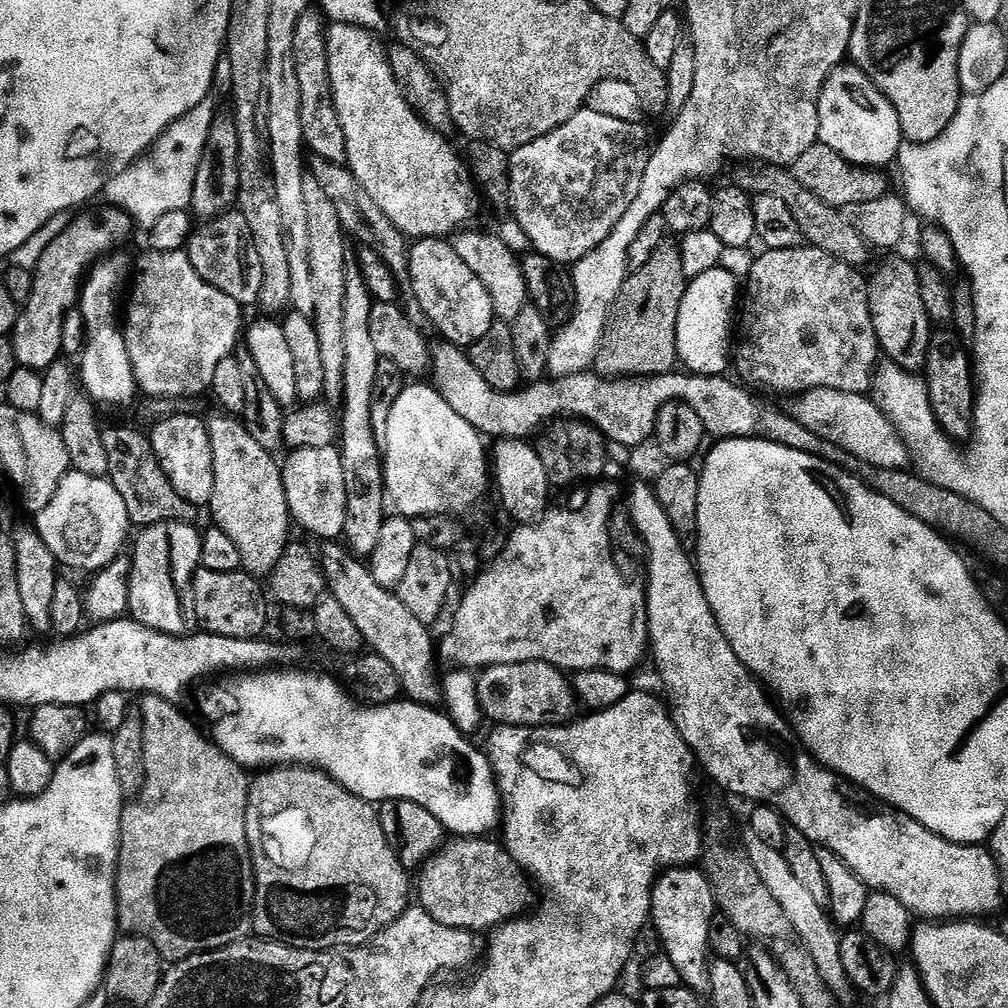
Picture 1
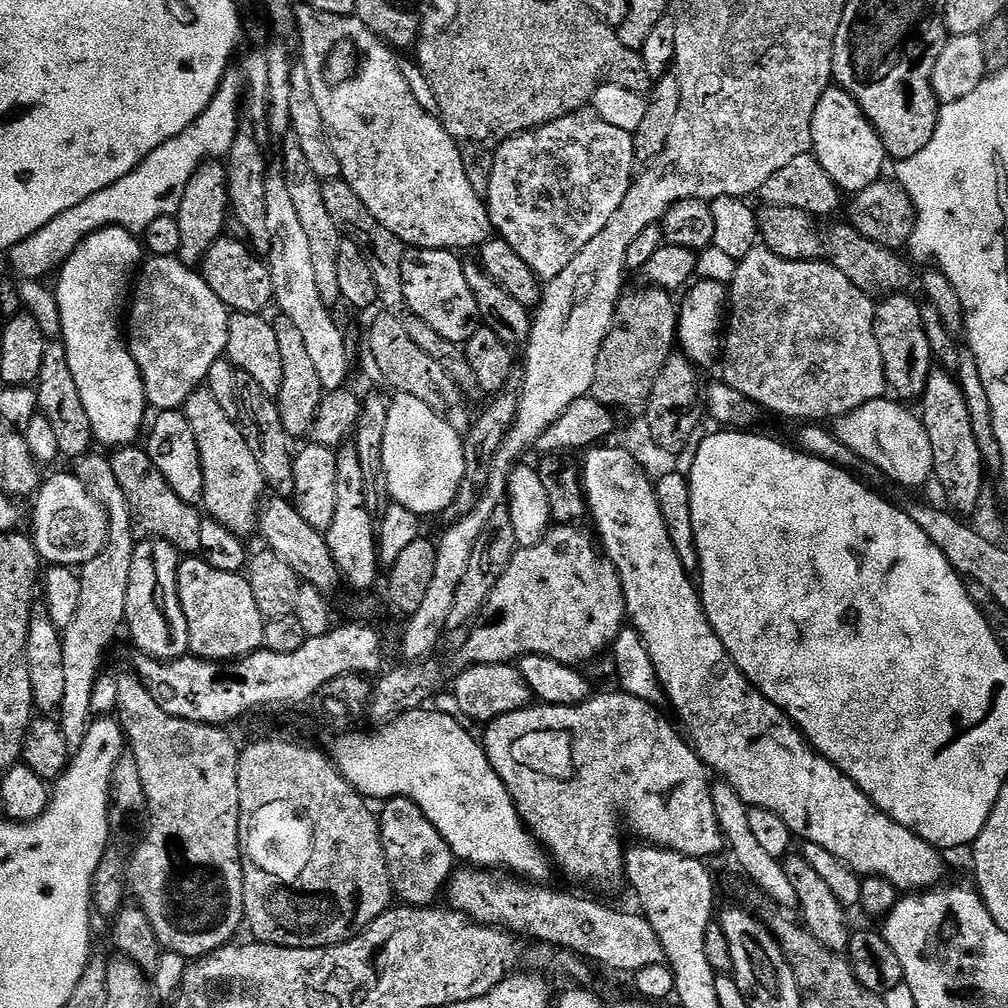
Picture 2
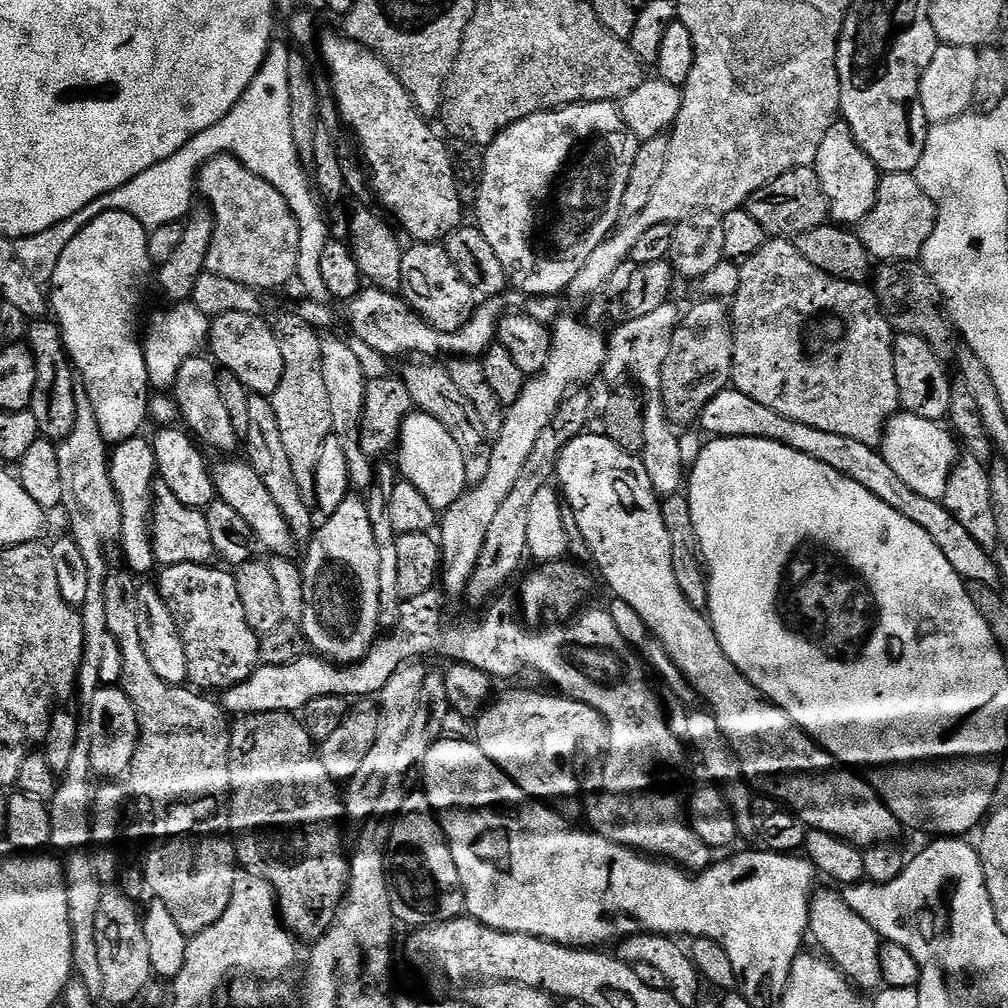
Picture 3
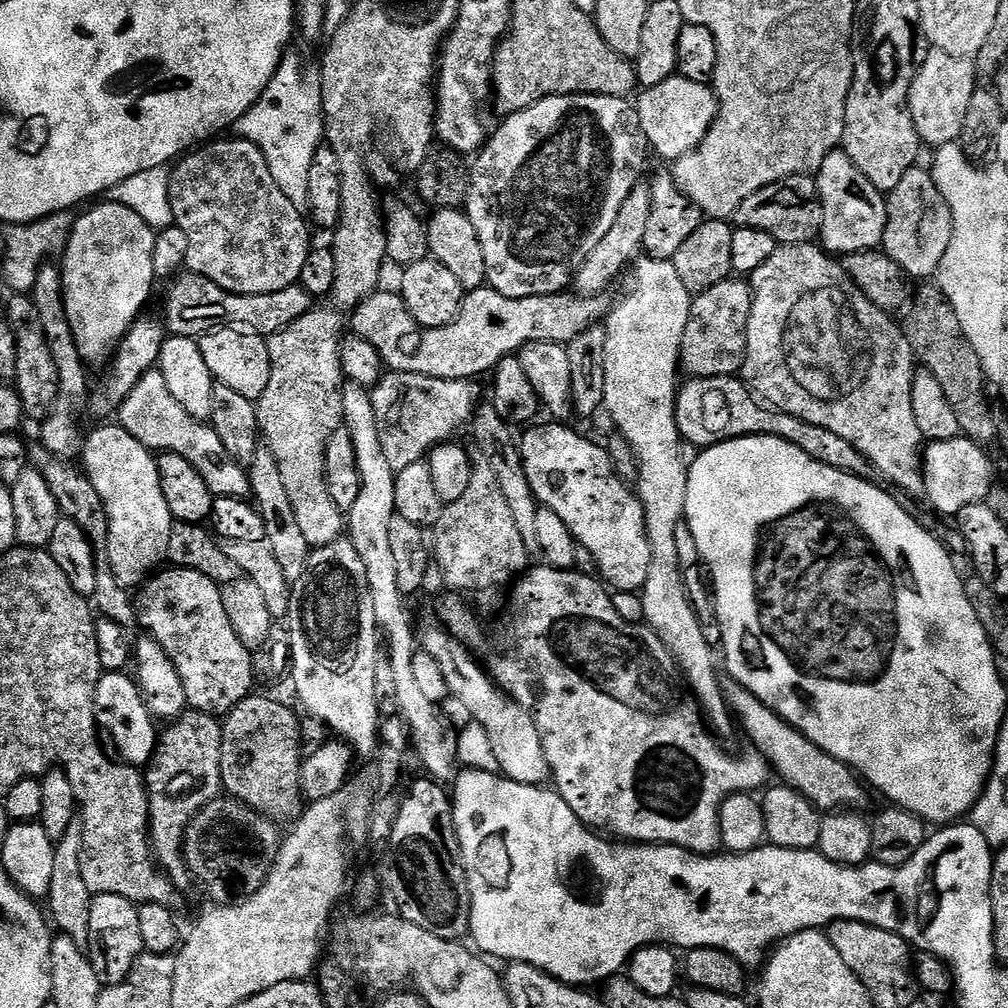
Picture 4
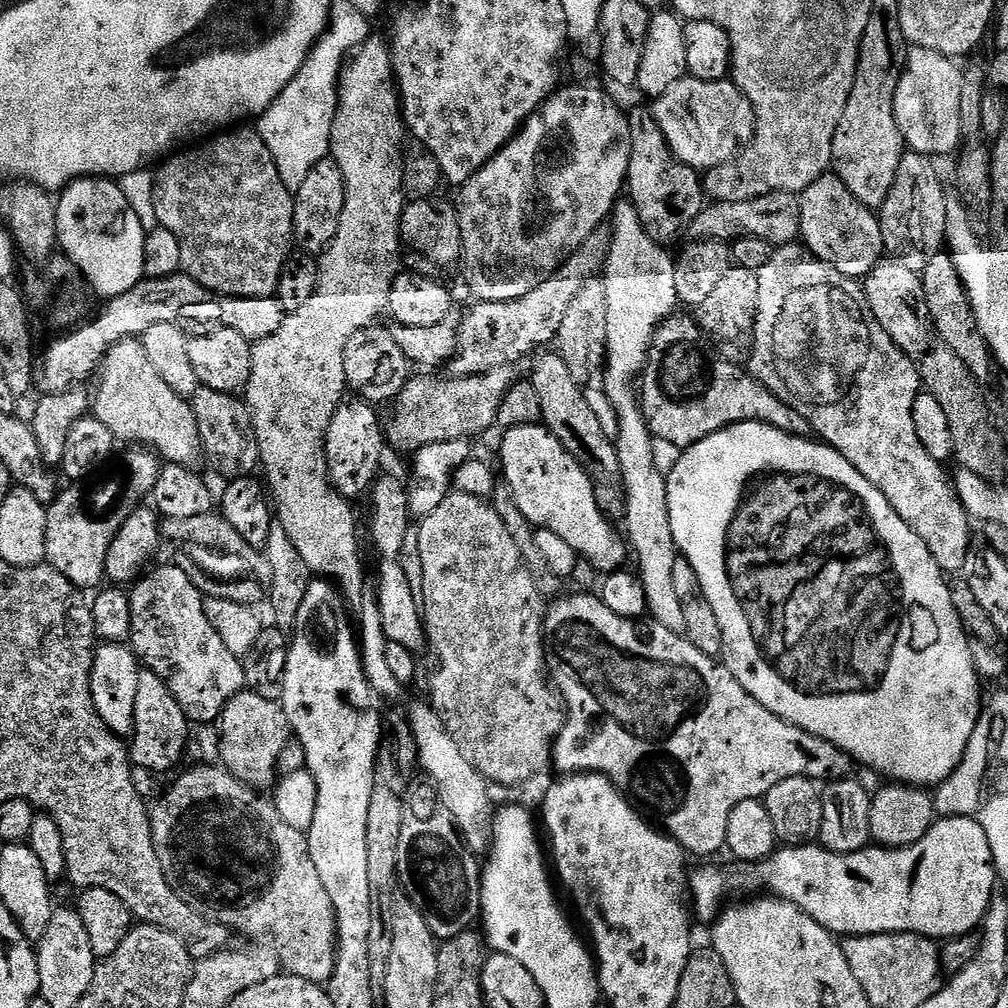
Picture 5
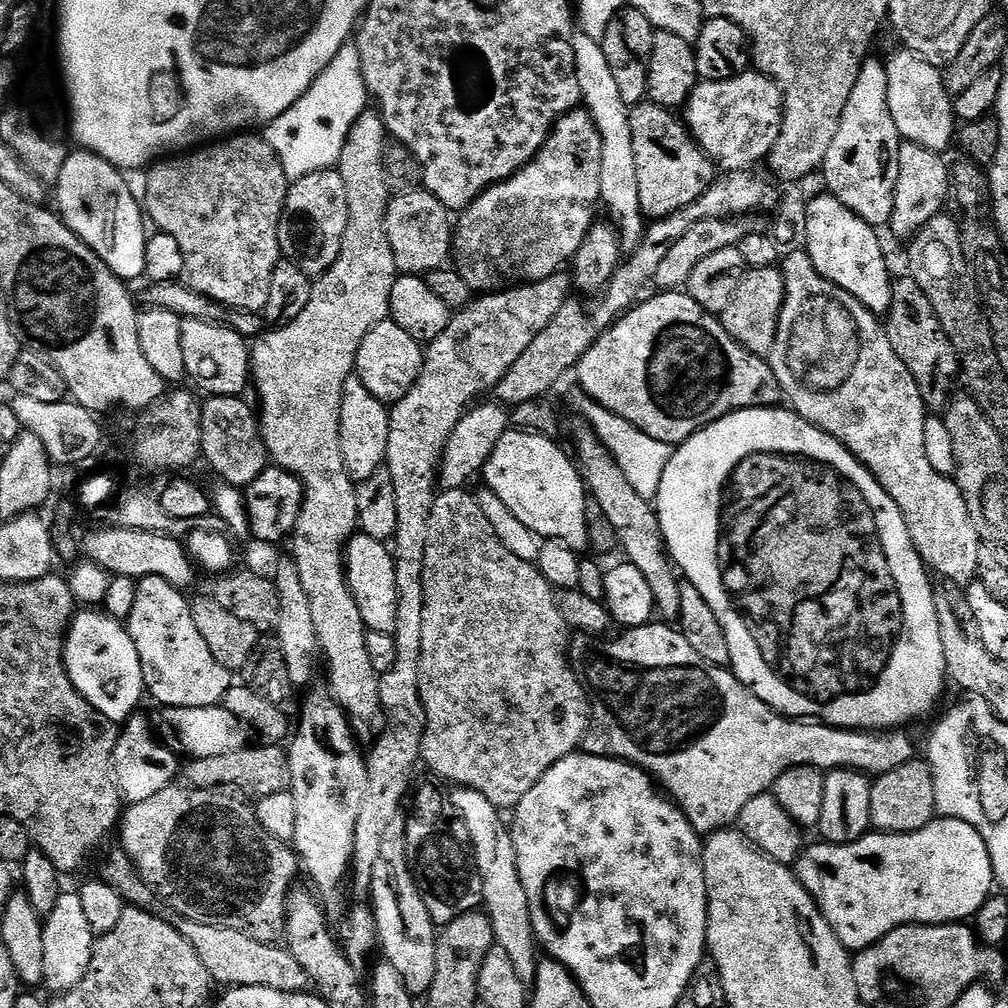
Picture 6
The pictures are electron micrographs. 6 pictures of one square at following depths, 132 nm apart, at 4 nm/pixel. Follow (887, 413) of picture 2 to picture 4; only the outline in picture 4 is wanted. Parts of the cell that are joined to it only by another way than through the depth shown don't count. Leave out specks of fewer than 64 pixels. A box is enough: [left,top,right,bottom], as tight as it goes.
[922,434,992,518]

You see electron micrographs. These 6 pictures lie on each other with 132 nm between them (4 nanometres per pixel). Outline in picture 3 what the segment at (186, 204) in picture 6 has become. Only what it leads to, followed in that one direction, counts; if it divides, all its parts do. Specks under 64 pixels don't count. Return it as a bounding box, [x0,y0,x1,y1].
[198,156,298,294]

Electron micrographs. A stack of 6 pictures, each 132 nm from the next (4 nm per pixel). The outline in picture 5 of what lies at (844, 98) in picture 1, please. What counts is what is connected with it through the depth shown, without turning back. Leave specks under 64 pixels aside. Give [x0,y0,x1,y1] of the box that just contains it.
[799,174,885,278]

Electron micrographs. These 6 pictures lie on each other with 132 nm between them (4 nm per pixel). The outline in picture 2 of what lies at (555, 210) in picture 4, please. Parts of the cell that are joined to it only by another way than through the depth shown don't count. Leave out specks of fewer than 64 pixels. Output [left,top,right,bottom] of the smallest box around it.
[486,114,638,282]

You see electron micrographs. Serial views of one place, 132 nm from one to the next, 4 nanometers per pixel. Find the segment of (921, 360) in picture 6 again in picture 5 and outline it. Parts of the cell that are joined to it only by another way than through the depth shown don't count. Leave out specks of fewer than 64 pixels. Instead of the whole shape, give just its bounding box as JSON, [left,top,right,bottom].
[862,258,934,358]

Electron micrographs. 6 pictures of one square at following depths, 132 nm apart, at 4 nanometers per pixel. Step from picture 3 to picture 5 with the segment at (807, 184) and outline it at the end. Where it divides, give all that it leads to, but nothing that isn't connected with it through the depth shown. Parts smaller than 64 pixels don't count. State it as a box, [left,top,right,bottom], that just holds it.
[686,192,800,246]

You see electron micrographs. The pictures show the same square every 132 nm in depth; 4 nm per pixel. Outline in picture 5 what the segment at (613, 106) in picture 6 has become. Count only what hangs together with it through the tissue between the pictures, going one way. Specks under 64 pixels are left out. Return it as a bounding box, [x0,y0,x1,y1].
[602,202,686,634]

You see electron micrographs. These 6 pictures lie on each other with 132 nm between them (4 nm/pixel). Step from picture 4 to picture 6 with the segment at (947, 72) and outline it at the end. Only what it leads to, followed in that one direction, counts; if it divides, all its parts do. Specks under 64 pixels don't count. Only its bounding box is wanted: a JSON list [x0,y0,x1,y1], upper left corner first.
[887,50,958,153]

